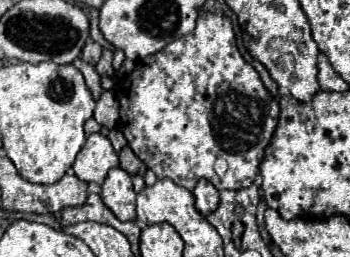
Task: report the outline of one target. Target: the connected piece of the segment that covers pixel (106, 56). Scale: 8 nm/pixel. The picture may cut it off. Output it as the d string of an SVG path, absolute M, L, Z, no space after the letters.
M104 49L102 59L100 59L98 65L96 65L96 71L98 71L100 75L114 75L114 73L116 73L116 71L112 69L112 51L110 51L110 49Z

